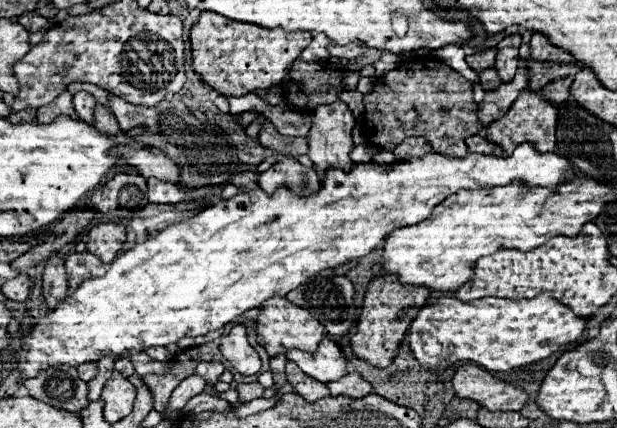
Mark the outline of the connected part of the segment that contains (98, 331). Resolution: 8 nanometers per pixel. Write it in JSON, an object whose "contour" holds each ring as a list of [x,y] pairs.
{"contour":[[[526,142],[518,144],[516,150],[504,158],[474,152],[464,158],[452,158],[428,152],[422,158],[392,164],[352,164],[348,172],[330,168],[324,172],[320,190],[306,198],[284,190],[284,186],[282,190],[276,190],[276,194],[266,194],[260,188],[242,192],[230,200],[220,200],[202,208],[188,222],[172,224],[156,236],[138,242],[132,250],[116,256],[104,276],[82,282],[76,292],[68,294],[34,326],[28,336],[24,336],[24,344],[18,348],[16,358],[24,378],[32,378],[40,370],[46,370],[46,366],[78,366],[84,362],[96,362],[102,356],[118,360],[124,358],[124,354],[136,354],[150,346],[168,346],[184,336],[204,336],[212,330],[224,328],[250,308],[262,306],[272,296],[286,296],[290,290],[326,268],[338,268],[350,260],[370,254],[394,228],[426,220],[432,210],[456,190],[494,188],[514,180],[522,182],[526,188],[542,186],[554,190],[574,174],[576,168],[568,158],[556,152],[536,152],[536,148]]]}

